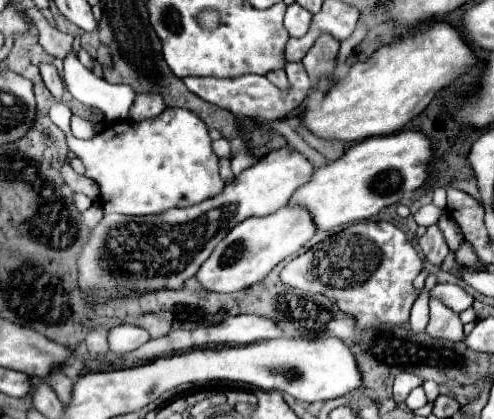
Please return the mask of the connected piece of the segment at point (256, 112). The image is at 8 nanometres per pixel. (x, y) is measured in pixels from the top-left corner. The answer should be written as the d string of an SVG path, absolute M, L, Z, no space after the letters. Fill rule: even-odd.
M288 62L285 70L289 79L287 90L279 90L265 76L259 76L259 74L247 74L247 76L237 76L237 78L187 76L183 82L199 98L203 98L211 104L217 104L233 114L243 114L243 116L253 116L253 118L263 118L263 120L277 120L277 118L285 118L293 110L297 110L311 88L311 78L305 72L301 62Z

